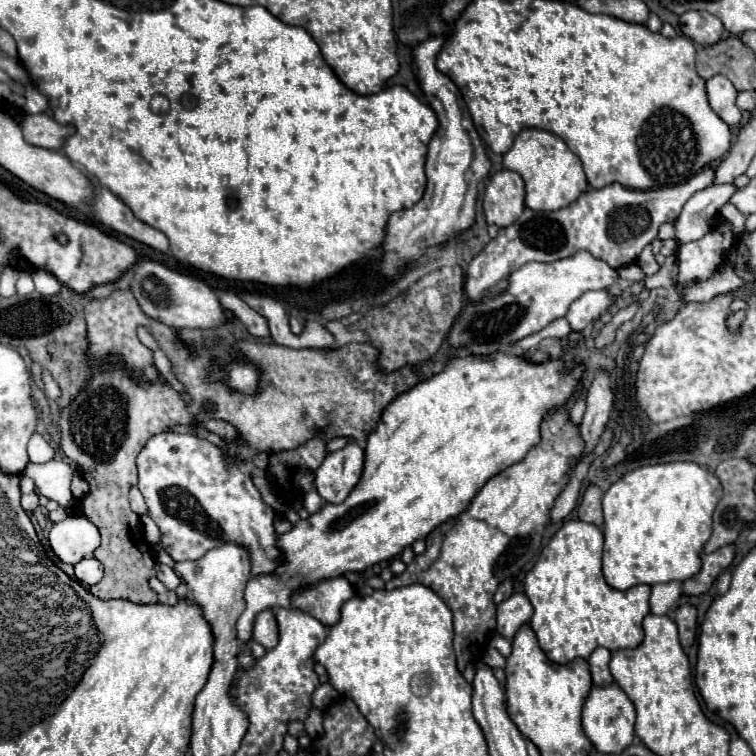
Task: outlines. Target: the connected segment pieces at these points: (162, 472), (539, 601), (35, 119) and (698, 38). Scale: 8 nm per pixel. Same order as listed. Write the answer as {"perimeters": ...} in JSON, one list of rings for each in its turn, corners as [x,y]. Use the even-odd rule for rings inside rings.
{"perimeters":[[[[179,433],[153,435],[143,447],[143,451],[137,455],[137,469],[139,469],[137,487],[145,497],[149,517],[161,529],[161,545],[171,555],[173,561],[201,559],[209,549],[233,543],[249,551],[251,577],[271,575],[275,571],[275,563],[281,563],[281,549],[277,545],[279,533],[275,531],[273,525],[275,519],[273,507],[261,501],[261,495],[249,475],[239,471],[239,467],[227,467],[223,451],[213,443],[209,443],[207,439]]],[[[565,521],[541,551],[535,567],[525,577],[525,595],[535,613],[531,629],[547,659],[565,665],[577,657],[589,659],[597,647],[609,651],[635,649],[643,641],[643,619],[649,615],[649,585],[627,591],[611,589],[601,573],[603,535],[599,527],[585,521]]],[[[47,113],[25,115],[21,121],[21,129],[27,143],[43,149],[57,149],[57,151],[63,147],[65,137],[73,133],[73,127],[61,127]]],[[[687,11],[679,17],[679,27],[685,37],[699,45],[713,45],[723,35],[723,23],[707,11]]]]}

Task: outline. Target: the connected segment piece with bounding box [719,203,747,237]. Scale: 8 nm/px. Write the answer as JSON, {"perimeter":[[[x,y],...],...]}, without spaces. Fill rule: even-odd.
{"perimeter":[[[725,203],[719,213],[721,213],[725,219],[729,219],[729,223],[733,223],[733,229],[737,231],[737,235],[743,237],[743,235],[747,233],[747,229],[745,229],[745,215],[743,215],[737,207],[733,207],[731,203]]]}

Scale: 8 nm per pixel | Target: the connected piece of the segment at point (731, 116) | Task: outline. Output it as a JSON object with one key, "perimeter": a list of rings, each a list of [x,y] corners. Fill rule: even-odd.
{"perimeter":[[[713,75],[711,79],[707,79],[707,97],[711,109],[727,125],[737,125],[741,121],[741,111],[735,105],[737,89],[725,75]]]}

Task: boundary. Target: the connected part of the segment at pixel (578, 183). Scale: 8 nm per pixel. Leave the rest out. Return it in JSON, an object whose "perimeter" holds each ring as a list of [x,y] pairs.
{"perimeter":[[[525,129],[517,135],[513,147],[503,157],[503,167],[517,171],[525,179],[525,205],[533,211],[557,211],[577,201],[587,189],[587,177],[583,173],[579,157],[565,145],[559,135],[543,129]]]}

